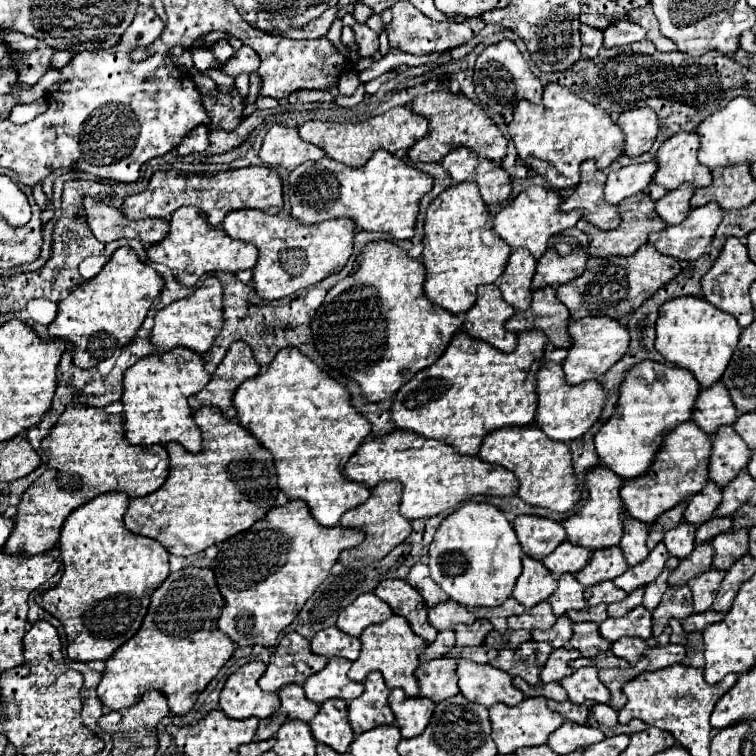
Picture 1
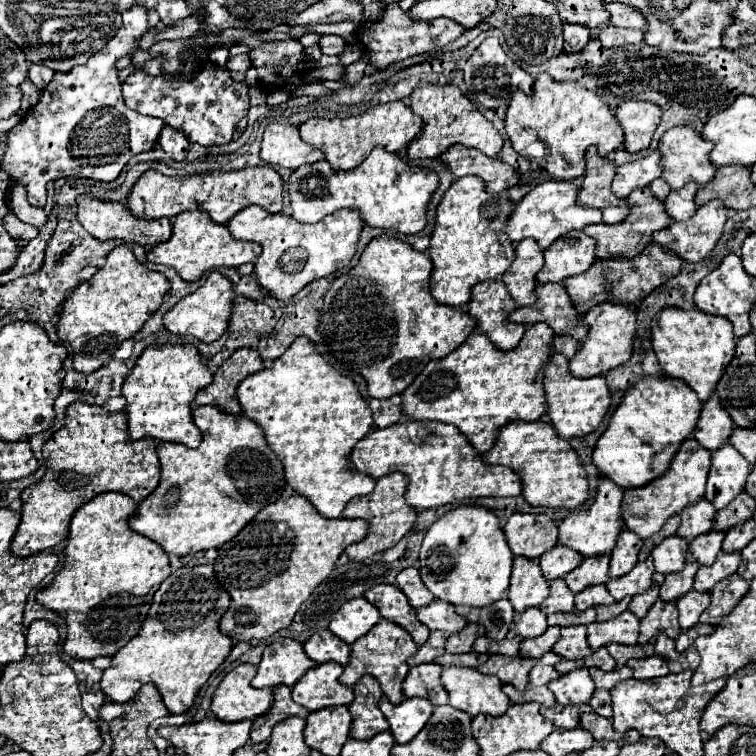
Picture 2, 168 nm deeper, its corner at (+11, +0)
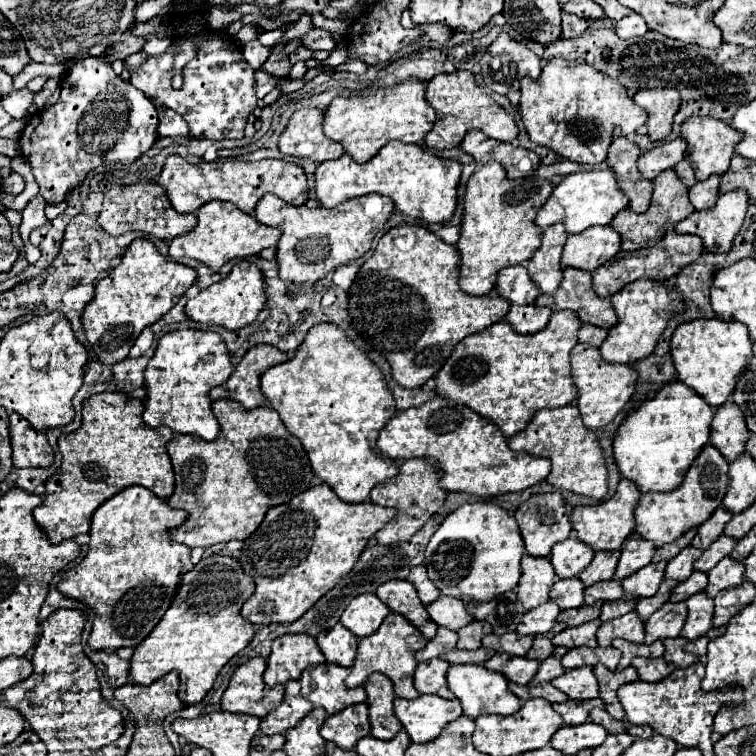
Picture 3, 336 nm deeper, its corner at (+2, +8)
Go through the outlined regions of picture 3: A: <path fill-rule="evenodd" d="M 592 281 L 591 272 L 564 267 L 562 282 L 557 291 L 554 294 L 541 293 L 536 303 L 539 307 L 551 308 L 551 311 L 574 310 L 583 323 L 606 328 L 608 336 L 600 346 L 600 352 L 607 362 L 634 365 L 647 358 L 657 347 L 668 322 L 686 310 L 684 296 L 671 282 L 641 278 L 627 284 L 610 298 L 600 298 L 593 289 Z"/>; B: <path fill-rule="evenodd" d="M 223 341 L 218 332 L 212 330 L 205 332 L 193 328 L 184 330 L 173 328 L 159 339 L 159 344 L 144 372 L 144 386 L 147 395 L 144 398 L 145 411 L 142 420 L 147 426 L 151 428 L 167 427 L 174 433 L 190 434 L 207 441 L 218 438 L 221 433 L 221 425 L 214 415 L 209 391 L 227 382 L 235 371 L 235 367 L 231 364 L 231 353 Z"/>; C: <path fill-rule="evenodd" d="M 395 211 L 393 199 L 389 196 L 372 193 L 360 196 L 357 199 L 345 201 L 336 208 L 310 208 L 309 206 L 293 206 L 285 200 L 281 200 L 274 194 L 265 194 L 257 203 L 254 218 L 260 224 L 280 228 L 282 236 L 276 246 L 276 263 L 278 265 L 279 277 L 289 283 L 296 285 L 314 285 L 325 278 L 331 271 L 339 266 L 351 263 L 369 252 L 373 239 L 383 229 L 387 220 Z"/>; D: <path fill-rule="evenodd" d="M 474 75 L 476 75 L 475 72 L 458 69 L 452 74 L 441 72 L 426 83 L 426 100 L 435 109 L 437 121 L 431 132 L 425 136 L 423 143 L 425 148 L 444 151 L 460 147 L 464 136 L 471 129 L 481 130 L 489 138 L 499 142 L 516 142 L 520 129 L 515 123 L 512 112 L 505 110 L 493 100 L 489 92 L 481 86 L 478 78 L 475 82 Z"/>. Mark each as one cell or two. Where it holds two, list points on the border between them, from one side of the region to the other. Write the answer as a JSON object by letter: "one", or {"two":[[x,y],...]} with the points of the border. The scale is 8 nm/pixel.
{"A":{"two":[[610,298],[617,320],[609,331]]},"B":"one","C":"one","D":"one"}

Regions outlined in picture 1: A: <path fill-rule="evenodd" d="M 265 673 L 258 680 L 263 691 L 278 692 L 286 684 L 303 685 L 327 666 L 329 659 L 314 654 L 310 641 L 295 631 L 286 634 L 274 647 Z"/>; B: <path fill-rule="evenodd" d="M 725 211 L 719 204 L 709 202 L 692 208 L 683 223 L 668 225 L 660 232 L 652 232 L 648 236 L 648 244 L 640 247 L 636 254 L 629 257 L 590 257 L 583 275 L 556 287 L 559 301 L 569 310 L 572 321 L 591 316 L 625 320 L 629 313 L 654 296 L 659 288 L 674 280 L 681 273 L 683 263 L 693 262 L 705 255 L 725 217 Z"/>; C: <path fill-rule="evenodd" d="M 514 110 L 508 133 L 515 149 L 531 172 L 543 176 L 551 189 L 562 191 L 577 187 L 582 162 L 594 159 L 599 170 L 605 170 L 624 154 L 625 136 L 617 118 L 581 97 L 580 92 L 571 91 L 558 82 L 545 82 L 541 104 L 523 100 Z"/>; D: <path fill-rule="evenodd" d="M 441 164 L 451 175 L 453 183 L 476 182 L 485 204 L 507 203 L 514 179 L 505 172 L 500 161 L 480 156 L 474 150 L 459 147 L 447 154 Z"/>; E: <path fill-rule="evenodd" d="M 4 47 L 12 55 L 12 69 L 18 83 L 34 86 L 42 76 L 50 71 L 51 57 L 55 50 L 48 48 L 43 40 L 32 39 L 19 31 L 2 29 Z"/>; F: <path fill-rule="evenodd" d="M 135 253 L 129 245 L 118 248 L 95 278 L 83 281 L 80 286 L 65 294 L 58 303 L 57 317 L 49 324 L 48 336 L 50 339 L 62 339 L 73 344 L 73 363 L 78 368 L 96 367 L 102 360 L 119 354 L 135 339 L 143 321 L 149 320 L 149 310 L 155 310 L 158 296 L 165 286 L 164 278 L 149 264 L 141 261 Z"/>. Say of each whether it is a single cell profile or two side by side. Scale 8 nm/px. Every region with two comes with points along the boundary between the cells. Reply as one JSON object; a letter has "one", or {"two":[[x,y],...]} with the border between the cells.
{"A":"one","B":{"two":[[648,243],[661,253],[671,255],[683,262]]},"C":"one","D":"one","E":"one","F":"one"}

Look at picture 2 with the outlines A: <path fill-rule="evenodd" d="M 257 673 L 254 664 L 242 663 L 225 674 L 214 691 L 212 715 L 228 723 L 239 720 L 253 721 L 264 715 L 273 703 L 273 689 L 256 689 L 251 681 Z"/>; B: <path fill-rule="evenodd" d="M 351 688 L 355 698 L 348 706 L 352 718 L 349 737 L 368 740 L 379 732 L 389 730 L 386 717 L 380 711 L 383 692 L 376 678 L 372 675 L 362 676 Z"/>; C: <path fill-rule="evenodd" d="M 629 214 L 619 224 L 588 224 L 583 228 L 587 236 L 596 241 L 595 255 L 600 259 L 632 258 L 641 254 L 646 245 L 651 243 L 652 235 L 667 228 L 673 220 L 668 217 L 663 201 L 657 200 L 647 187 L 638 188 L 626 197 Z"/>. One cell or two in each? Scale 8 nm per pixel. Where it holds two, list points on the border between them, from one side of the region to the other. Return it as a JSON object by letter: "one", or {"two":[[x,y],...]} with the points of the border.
{"A":"one","B":"one","C":"one"}

